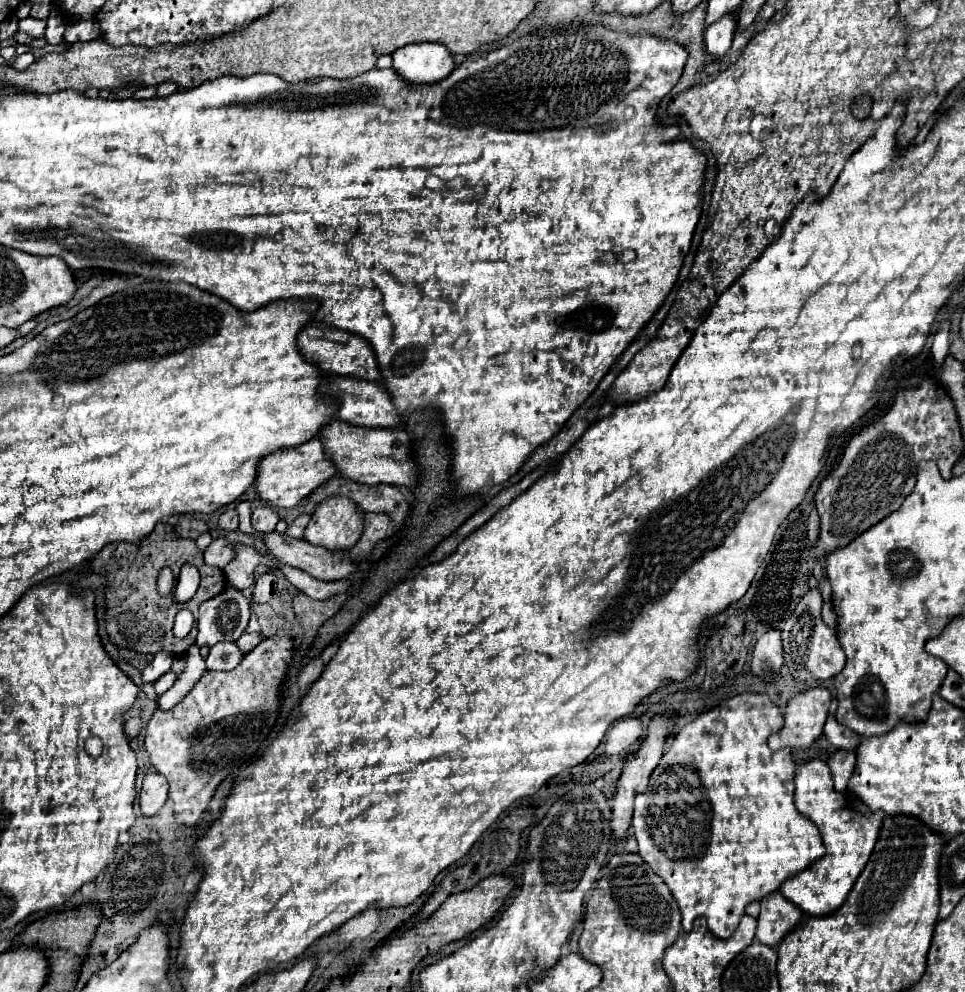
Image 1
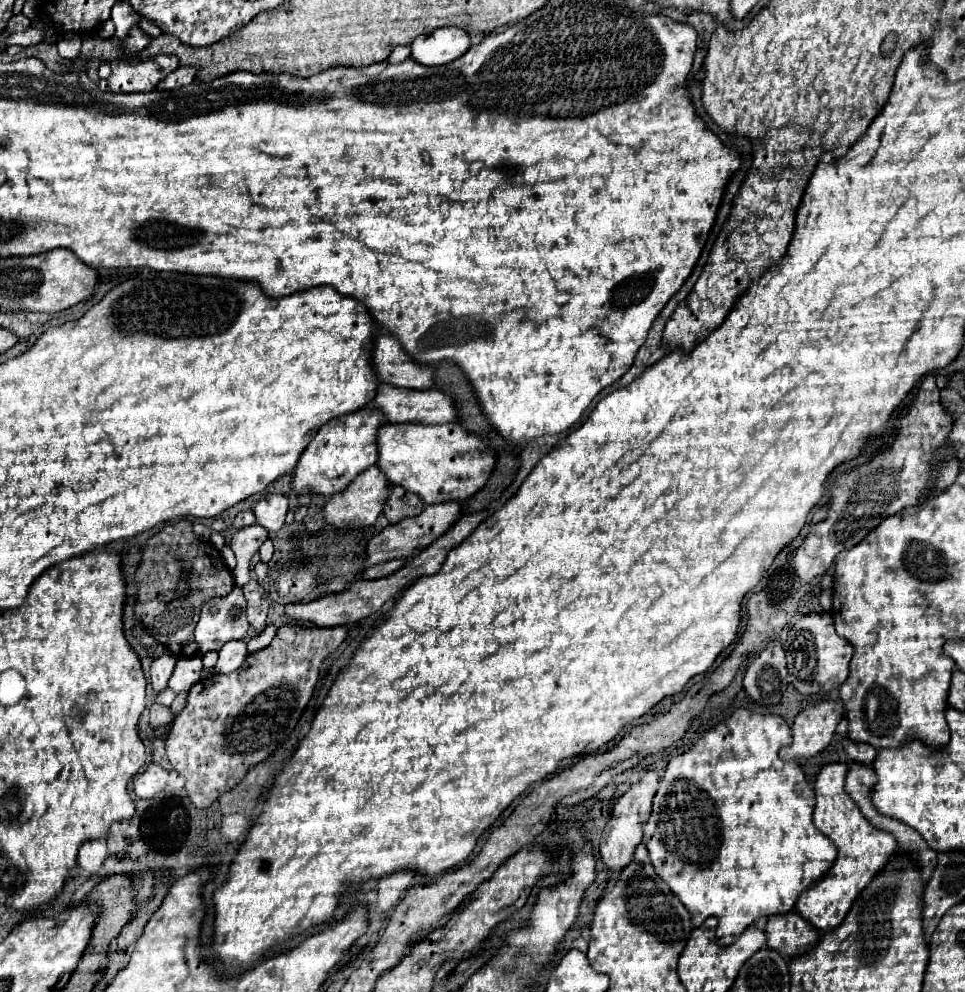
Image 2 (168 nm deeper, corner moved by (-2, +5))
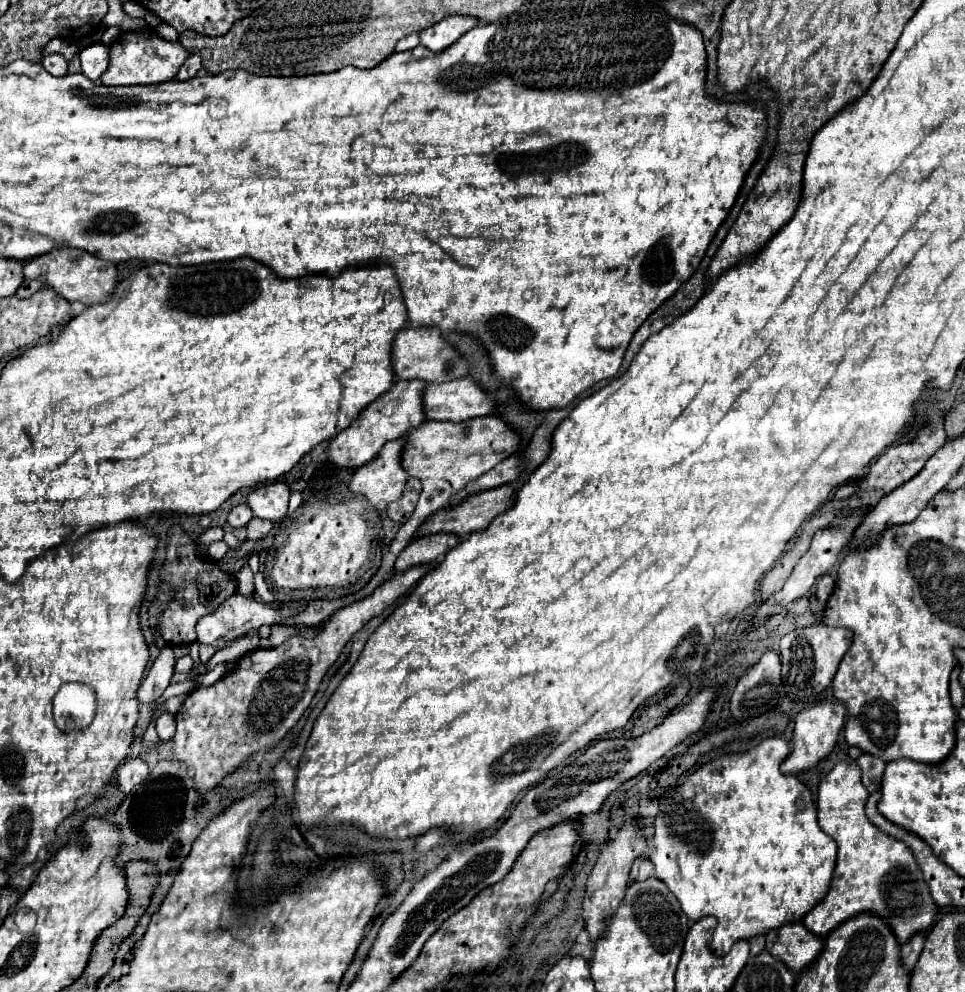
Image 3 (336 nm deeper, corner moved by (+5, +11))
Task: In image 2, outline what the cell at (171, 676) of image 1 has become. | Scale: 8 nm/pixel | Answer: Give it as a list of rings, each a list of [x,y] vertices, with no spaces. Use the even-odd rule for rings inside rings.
[[[195,653],[191,657],[179,657],[177,665],[175,665],[175,671],[169,679],[169,689],[173,689],[175,693],[181,693],[181,691],[189,691],[191,685],[195,685],[199,679],[201,679],[201,655]]]

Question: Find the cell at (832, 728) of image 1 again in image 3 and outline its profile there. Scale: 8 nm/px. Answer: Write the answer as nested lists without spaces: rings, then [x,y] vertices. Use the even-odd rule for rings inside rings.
[[[868,753],[860,755],[858,759],[858,765],[862,767],[862,783],[864,787],[874,793],[874,791],[880,791],[880,781],[882,781],[882,775],[884,775],[884,761],[880,761],[878,757],[872,757]]]

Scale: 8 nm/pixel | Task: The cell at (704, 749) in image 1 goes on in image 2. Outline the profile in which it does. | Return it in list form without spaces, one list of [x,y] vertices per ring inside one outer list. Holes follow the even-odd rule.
[[[737,709],[731,717],[727,717],[725,725],[721,727],[713,727],[709,731],[705,731],[705,735],[687,751],[675,755],[669,759],[665,771],[663,771],[663,779],[659,783],[659,789],[655,793],[653,799],[653,809],[651,815],[647,819],[647,823],[643,823],[643,833],[645,833],[645,845],[651,857],[651,863],[657,871],[657,875],[671,887],[671,891],[679,897],[679,901],[687,907],[687,911],[691,913],[691,921],[693,925],[701,925],[709,915],[715,915],[719,919],[717,923],[717,943],[719,945],[731,945],[757,917],[761,915],[773,915],[773,913],[787,913],[795,907],[795,901],[799,897],[799,893],[803,889],[807,889],[813,881],[817,881],[833,863],[833,859],[837,857],[837,847],[835,843],[831,843],[831,839],[827,839],[823,833],[819,833],[811,821],[811,813],[815,807],[815,795],[813,795],[813,787],[811,783],[805,779],[803,769],[797,765],[795,759],[791,761],[783,761],[779,759],[777,751],[783,745],[791,743],[791,729],[787,725],[787,721],[781,715],[773,715],[773,713],[755,713],[751,709]],[[681,845],[687,847],[687,855],[681,855]]]

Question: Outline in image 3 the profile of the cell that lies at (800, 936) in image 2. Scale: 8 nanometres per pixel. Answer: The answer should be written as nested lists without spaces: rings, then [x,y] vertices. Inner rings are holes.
[[[790,923],[766,935],[766,951],[798,973],[816,961],[822,947],[824,939],[810,933],[802,923]]]

